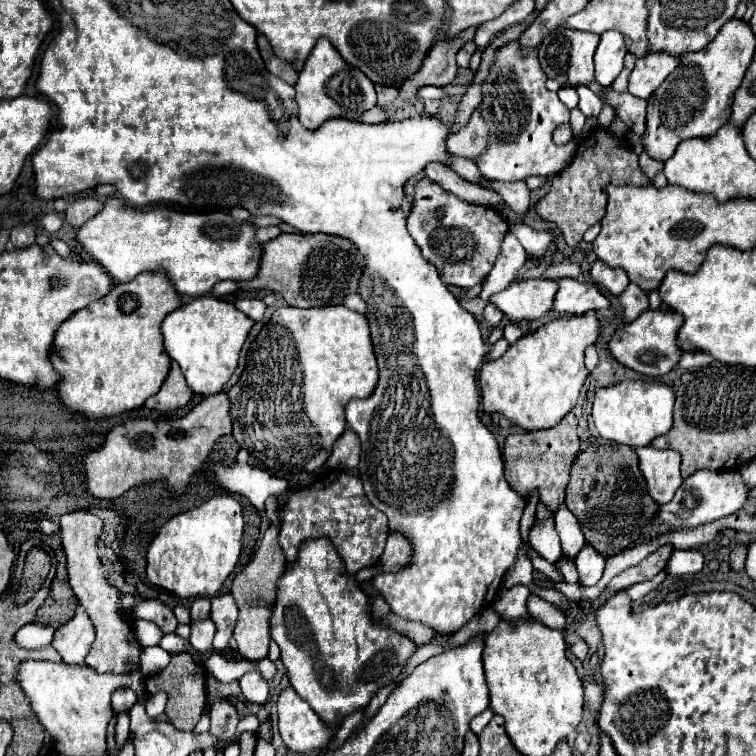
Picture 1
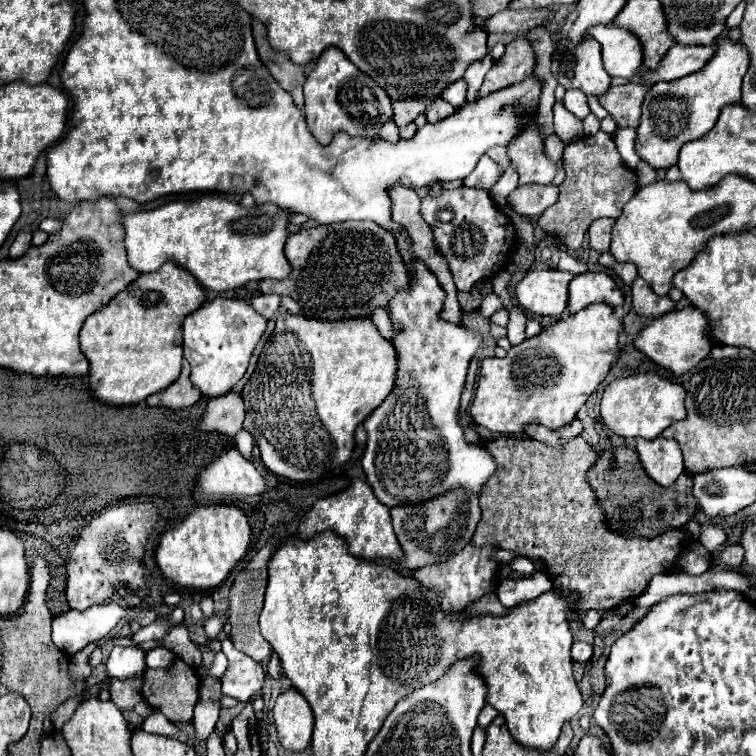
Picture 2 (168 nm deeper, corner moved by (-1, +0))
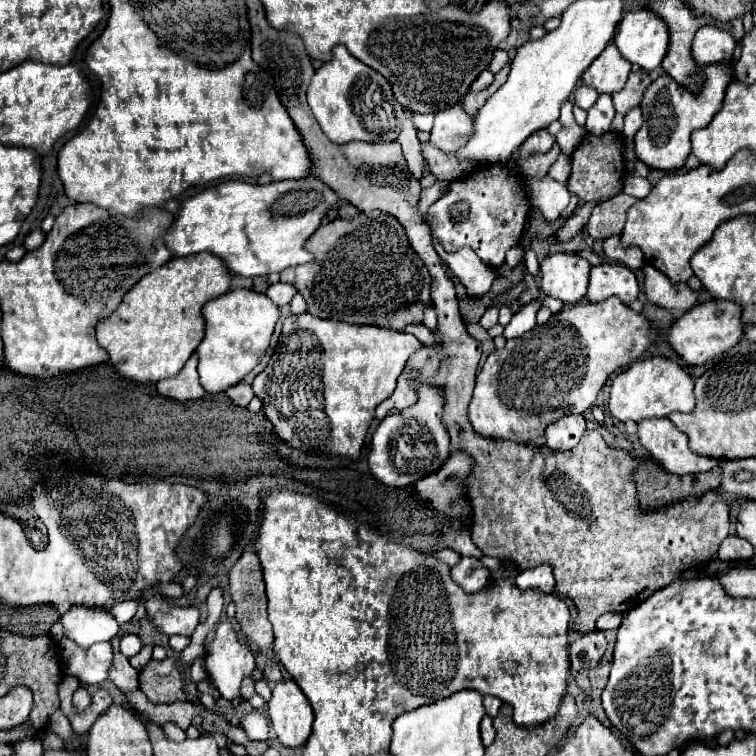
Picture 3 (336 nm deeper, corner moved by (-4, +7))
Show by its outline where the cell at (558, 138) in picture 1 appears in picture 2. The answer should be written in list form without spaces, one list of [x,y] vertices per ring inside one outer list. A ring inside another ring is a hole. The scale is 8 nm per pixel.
[[[551,134],[551,136],[545,140],[545,148],[547,148],[547,154],[549,154],[551,158],[559,158],[561,152],[563,152],[563,148],[565,148],[565,144],[563,144],[563,140],[561,140],[557,134]]]

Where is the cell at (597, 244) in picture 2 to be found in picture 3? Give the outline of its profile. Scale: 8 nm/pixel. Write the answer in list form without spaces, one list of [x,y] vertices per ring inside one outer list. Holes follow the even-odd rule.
[[[620,193],[608,201],[604,201],[602,205],[598,205],[592,211],[592,217],[588,221],[588,233],[594,239],[608,239],[612,235],[620,235],[626,223],[626,213],[630,209],[630,205],[634,205],[640,199],[634,199],[626,193]]]

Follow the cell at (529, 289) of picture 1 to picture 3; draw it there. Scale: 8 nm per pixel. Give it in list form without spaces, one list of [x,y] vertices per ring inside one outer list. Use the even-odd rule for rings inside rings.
[[[578,253],[548,255],[540,263],[540,289],[566,305],[574,305],[588,291],[590,269],[592,265]]]

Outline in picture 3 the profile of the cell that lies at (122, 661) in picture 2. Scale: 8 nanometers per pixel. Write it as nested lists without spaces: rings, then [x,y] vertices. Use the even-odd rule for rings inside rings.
[[[70,639],[58,641],[58,657],[66,675],[72,675],[80,685],[100,685],[108,677],[112,665],[110,643],[96,643],[90,649],[74,645]]]

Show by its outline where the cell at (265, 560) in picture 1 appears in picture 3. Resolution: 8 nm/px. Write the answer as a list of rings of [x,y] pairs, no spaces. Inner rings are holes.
[[[242,553],[236,565],[230,569],[230,595],[236,605],[236,621],[242,625],[242,631],[250,645],[254,647],[268,647],[274,641],[274,633],[270,621],[266,617],[266,593],[264,593],[264,577],[262,567],[258,563],[256,553]]]

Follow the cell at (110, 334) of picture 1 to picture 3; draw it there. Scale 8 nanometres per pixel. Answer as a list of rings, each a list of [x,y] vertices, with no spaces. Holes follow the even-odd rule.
[[[210,253],[174,257],[166,265],[144,275],[124,295],[116,313],[112,313],[108,319],[98,323],[96,339],[108,351],[110,363],[116,367],[116,371],[130,381],[136,381],[136,383],[154,381],[156,383],[156,381],[174,377],[176,373],[180,373],[182,365],[196,351],[196,347],[200,345],[204,337],[204,319],[202,319],[204,303],[218,297],[220,293],[226,293],[230,289],[230,281],[232,281],[232,275],[228,275],[222,261],[218,261],[218,257],[210,257]]]

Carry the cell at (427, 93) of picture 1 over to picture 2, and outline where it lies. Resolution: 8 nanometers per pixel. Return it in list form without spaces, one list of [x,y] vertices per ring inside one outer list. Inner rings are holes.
[[[457,80],[455,84],[449,84],[445,90],[443,90],[443,100],[451,102],[455,108],[461,108],[465,104],[465,94],[467,94],[467,84],[463,80]]]

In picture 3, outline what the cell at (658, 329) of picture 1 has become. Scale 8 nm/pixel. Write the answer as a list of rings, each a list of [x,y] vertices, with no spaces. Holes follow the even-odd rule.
[[[706,301],[692,307],[680,319],[676,319],[668,331],[668,341],[674,351],[688,363],[688,365],[702,365],[716,355],[732,349],[744,337],[744,323],[742,323],[742,307],[734,301]]]

